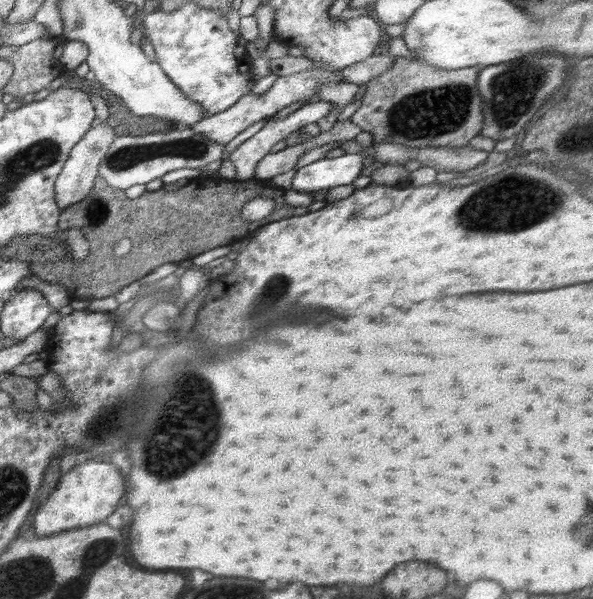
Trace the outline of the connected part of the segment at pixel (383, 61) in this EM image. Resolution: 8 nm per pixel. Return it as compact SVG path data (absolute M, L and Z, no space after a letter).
M390 53L372 55L353 65L341 68L337 74L343 78L344 82L366 85L369 80L388 70L397 58Z

